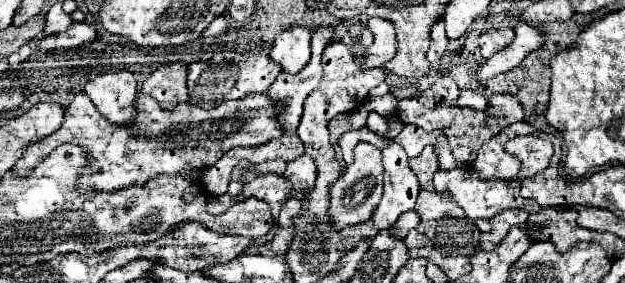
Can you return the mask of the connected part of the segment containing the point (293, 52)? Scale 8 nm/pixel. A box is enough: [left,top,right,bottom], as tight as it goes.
[270,27,312,73]

